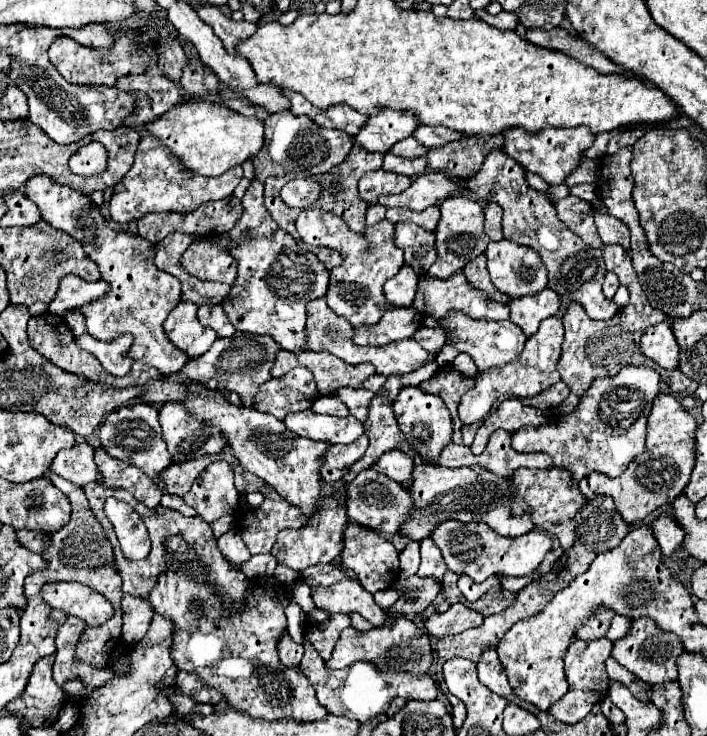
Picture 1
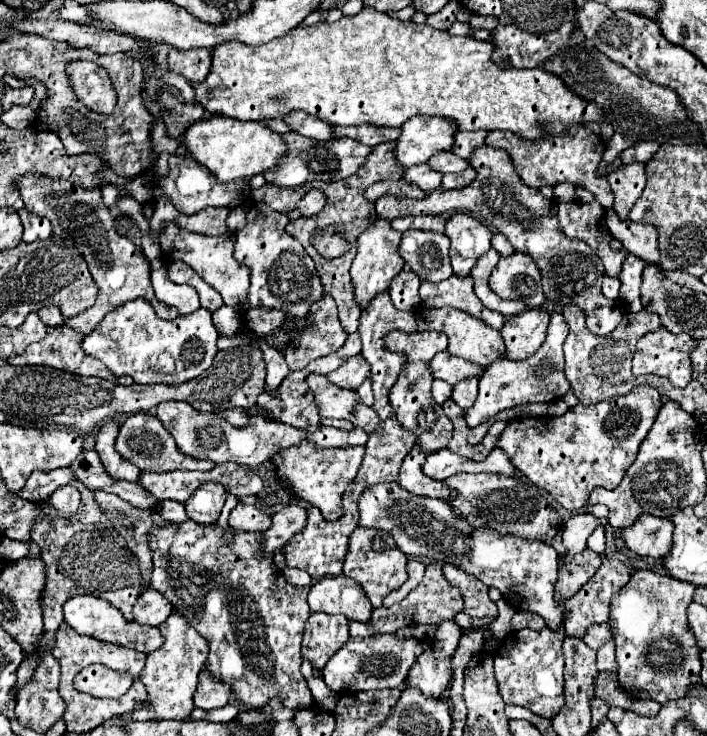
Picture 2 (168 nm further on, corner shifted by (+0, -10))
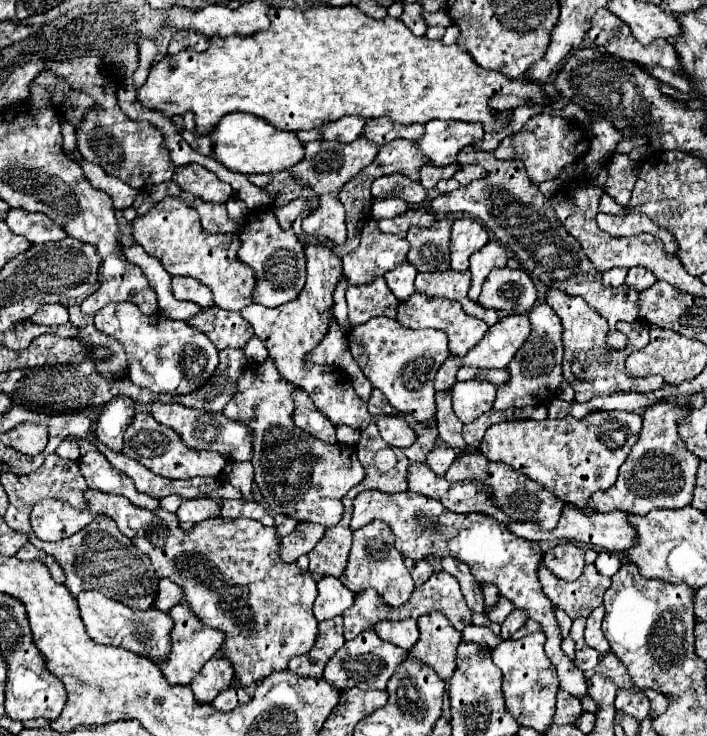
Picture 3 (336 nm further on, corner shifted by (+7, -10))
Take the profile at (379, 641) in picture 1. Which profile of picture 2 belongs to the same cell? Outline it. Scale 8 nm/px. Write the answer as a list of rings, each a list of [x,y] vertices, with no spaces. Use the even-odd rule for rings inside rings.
[[[393,634],[349,638],[349,642],[341,646],[339,654],[329,658],[327,666],[323,668],[323,680],[335,692],[399,688],[421,652],[423,652],[423,642],[415,638],[401,640],[401,638],[395,638]]]

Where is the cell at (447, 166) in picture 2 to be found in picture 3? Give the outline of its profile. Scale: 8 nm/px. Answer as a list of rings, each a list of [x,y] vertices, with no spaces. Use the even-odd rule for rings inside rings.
[[[462,166],[462,170],[454,178],[460,182],[460,186],[468,186],[470,182],[482,180],[486,176],[488,176],[488,172],[482,166]]]

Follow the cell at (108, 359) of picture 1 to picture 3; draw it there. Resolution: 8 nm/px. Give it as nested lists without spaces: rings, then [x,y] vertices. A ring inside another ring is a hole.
[[[108,304],[94,316],[94,324],[104,334],[122,342],[128,356],[128,378],[152,392],[172,396],[196,392],[218,366],[216,346],[182,320],[170,320],[162,314],[146,316],[132,304]]]

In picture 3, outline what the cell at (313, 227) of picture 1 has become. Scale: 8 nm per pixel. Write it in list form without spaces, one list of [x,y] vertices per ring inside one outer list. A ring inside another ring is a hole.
[[[376,220],[364,224],[360,246],[344,256],[344,276],[350,284],[372,282],[406,260],[410,244],[404,236],[380,232]]]

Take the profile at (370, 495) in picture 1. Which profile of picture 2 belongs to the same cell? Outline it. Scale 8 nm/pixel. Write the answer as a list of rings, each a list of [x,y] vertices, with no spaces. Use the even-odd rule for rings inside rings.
[[[395,482],[375,484],[363,490],[359,496],[359,526],[389,532],[395,538],[397,548],[411,558],[423,556],[439,564],[459,566],[463,572],[479,578],[485,586],[497,588],[517,610],[529,610],[543,616],[549,628],[561,624],[563,610],[559,610],[559,604],[553,600],[559,554],[551,544],[523,542],[523,538],[501,536],[487,528],[475,530],[453,516],[443,500],[409,494]]]

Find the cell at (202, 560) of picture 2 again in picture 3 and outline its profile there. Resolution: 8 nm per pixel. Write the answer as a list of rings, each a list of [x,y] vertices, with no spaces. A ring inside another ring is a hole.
[[[86,490],[84,500],[86,500],[86,510],[72,508],[68,502],[56,498],[40,500],[30,516],[34,534],[40,540],[56,542],[60,538],[74,536],[98,516],[112,518],[118,524],[120,532],[128,536],[140,552],[148,554],[160,578],[172,578],[172,582],[184,588],[184,600],[188,600],[196,616],[206,626],[220,628],[226,632],[226,642],[222,646],[222,652],[232,662],[234,672],[244,688],[264,680],[268,674],[276,670],[284,670],[292,656],[308,654],[314,648],[318,638],[318,620],[312,614],[312,604],[316,600],[316,580],[308,570],[300,570],[296,562],[288,564],[280,558],[280,536],[276,534],[276,528],[260,526],[260,522],[252,522],[250,518],[238,518],[238,520],[212,518],[194,526],[186,534],[180,528],[176,514],[164,508],[154,508],[154,510],[138,508],[126,498],[104,494],[98,490]]]

